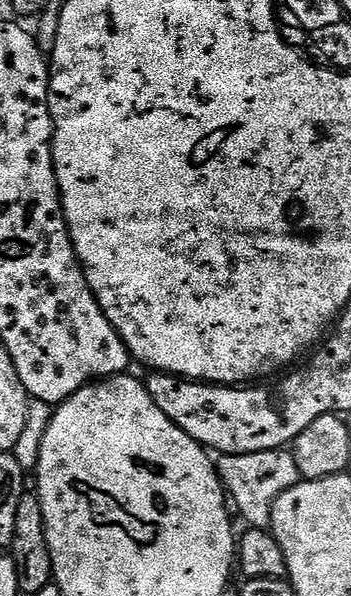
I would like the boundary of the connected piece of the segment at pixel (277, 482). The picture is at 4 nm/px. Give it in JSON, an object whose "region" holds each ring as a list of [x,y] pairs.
{"region":[[[287,449],[237,456],[222,454],[215,464],[228,498],[247,521],[245,523],[254,529],[266,529],[272,524],[274,498],[297,485],[302,478],[292,452]]]}

